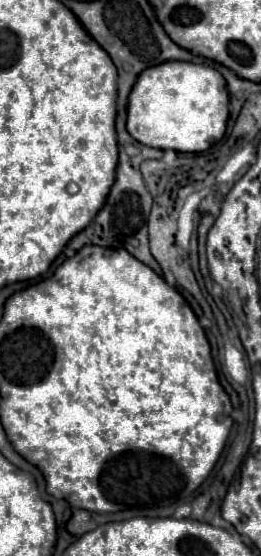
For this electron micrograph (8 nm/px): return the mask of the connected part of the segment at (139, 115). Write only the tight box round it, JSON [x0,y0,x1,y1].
[127,60,229,152]

